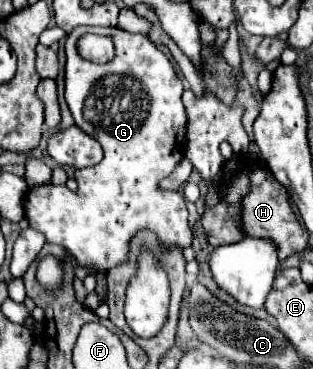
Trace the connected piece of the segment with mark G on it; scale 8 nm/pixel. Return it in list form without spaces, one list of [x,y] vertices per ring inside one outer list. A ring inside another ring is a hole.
[[[78,26],[74,28],[68,36],[66,36],[66,92],[64,92],[64,98],[66,98],[66,104],[74,116],[74,122],[78,128],[82,128],[84,132],[92,132],[92,136],[100,142],[102,150],[104,150],[104,158],[100,164],[92,166],[92,168],[84,168],[84,170],[76,170],[76,180],[78,180],[78,192],[70,192],[66,186],[54,186],[54,184],[46,184],[46,186],[36,186],[36,188],[30,188],[28,194],[26,194],[26,200],[24,200],[24,210],[26,210],[26,216],[30,220],[30,228],[36,228],[40,230],[44,236],[46,236],[46,242],[50,244],[60,244],[60,246],[66,246],[78,260],[80,266],[86,266],[90,270],[90,274],[100,274],[100,272],[108,272],[112,266],[120,264],[122,260],[126,260],[126,254],[128,254],[128,242],[130,238],[136,234],[136,230],[140,228],[150,228],[154,230],[160,240],[166,244],[166,246],[190,246],[192,244],[192,230],[190,230],[190,224],[188,224],[188,210],[186,210],[186,202],[184,198],[178,194],[178,192],[166,192],[166,190],[160,190],[158,188],[158,182],[162,178],[166,178],[168,174],[172,174],[172,170],[176,168],[176,164],[184,158],[184,152],[186,152],[186,110],[184,110],[184,104],[182,104],[182,80],[176,76],[170,60],[166,58],[166,54],[148,40],[148,36],[144,34],[130,34],[130,32],[124,32],[120,28],[90,28],[90,26]],[[84,34],[102,34],[102,36],[112,36],[114,38],[114,44],[116,44],[116,56],[110,64],[92,64],[88,60],[82,60],[78,50],[76,50],[76,40]]]

